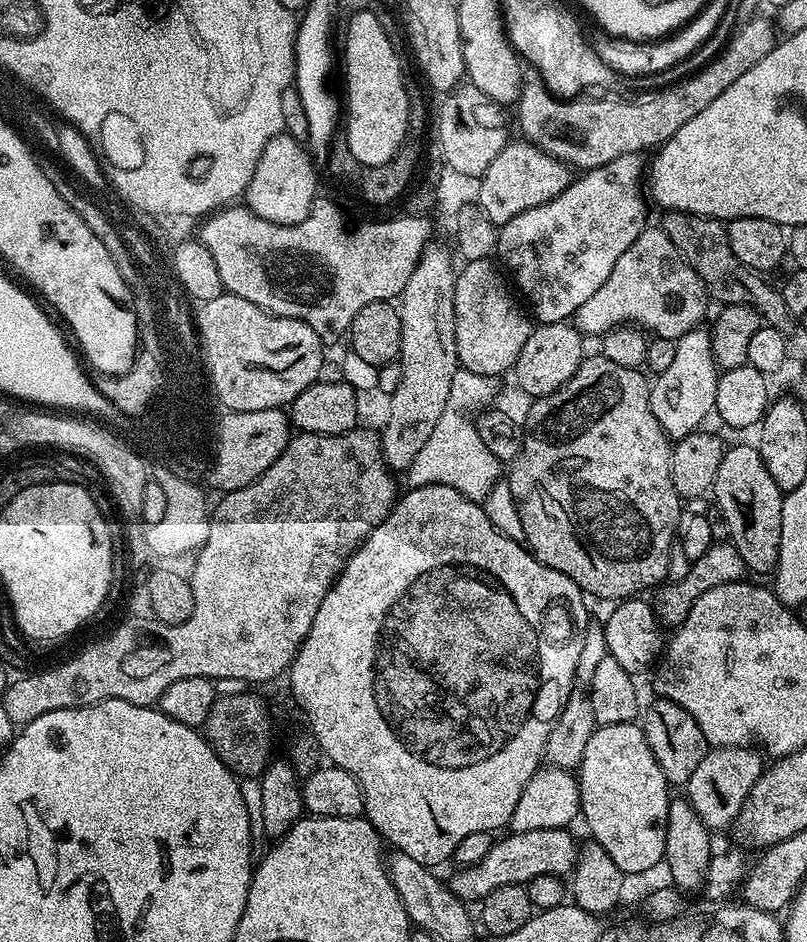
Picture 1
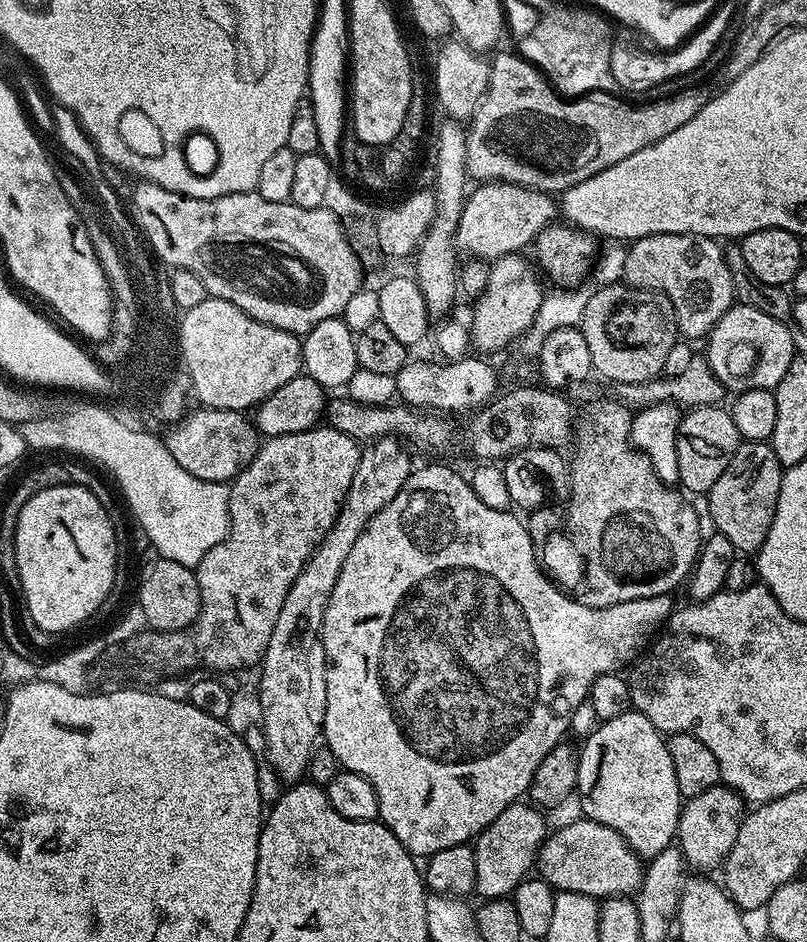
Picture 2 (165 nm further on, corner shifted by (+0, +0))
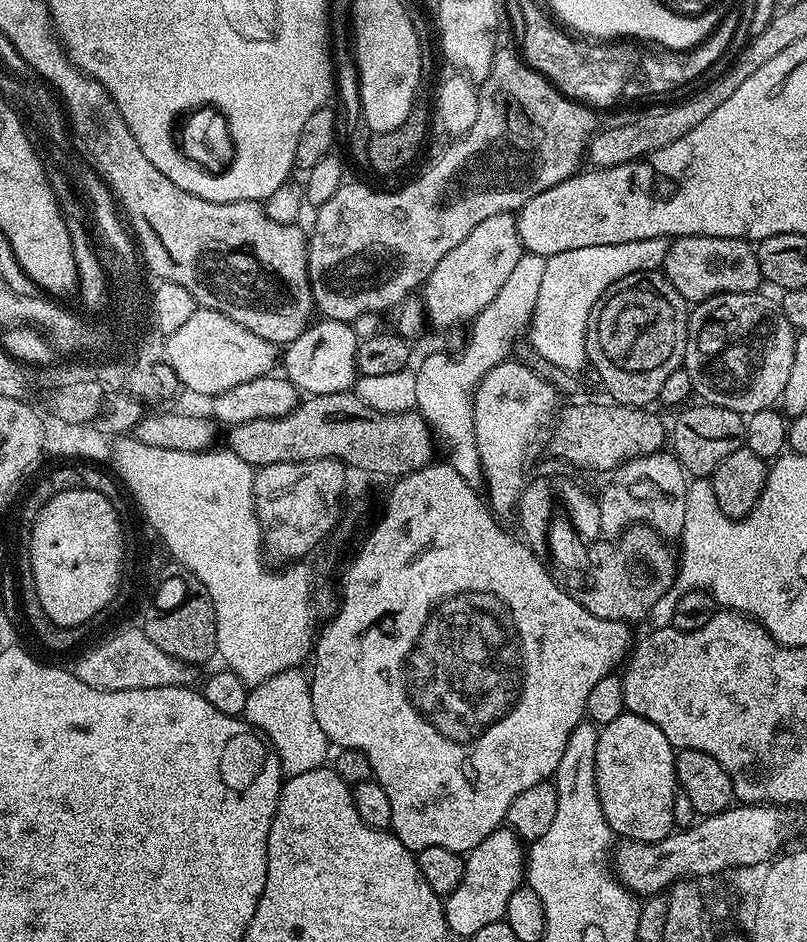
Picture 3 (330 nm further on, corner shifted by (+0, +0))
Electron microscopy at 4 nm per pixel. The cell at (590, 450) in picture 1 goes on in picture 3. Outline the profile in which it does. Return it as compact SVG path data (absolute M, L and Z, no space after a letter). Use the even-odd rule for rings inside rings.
M643 526L625 528L615 542L597 543L595 545L595 548L597 547L596 554L594 550L594 561L598 566L596 600L593 604L585 606L585 609L590 610L590 614L594 614L603 620L620 620L623 624L629 626L635 625L635 620L647 621L654 602L658 598L662 598L662 594L673 591L676 583L678 556L673 545L671 548L668 544L671 543L665 537L659 536L653 528Z

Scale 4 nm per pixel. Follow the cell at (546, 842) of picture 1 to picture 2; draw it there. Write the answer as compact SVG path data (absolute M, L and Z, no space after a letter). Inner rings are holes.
M579 819L562 825L557 832L555 829L540 845L539 879L551 884L557 892L573 892L597 898L631 897L639 892L644 880L645 861L636 855L618 830L610 830L610 826L602 826L602 822Z

